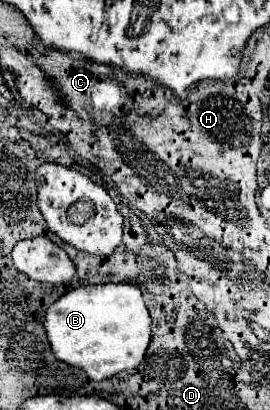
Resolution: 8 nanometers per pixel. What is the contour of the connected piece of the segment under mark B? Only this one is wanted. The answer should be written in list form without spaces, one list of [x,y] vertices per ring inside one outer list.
[[[135,284],[79,286],[57,298],[45,312],[43,328],[57,360],[85,370],[91,380],[105,380],[141,364],[151,342],[151,316]]]

